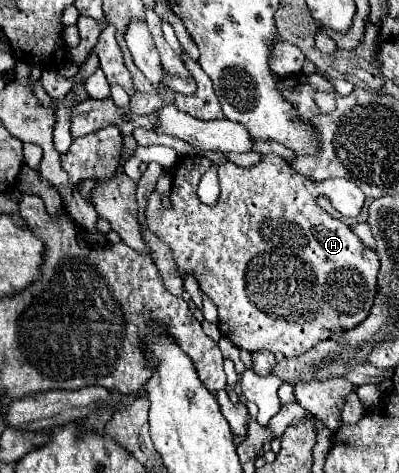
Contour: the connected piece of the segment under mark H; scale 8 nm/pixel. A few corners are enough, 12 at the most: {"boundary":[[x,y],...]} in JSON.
{"boundary":[[275,154],[179,158],[145,224],[241,350],[369,316],[379,258]]}

